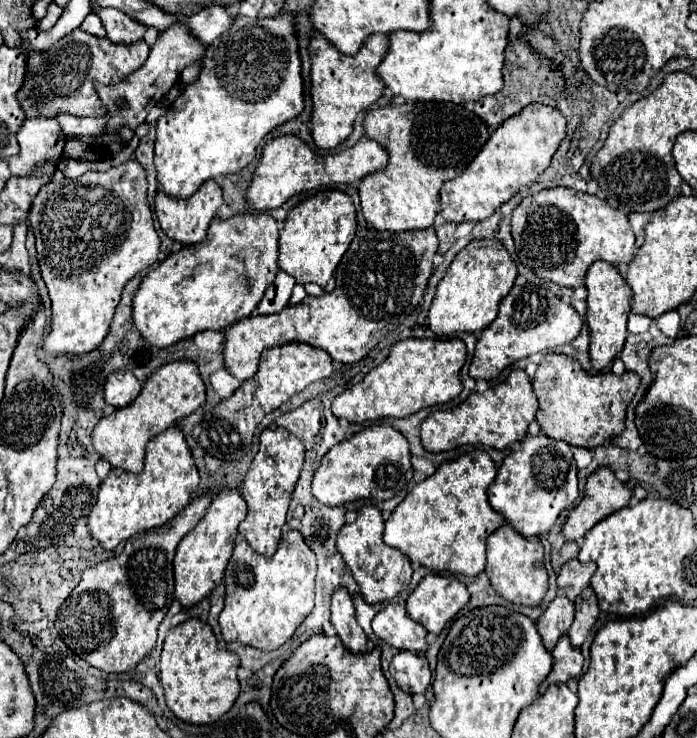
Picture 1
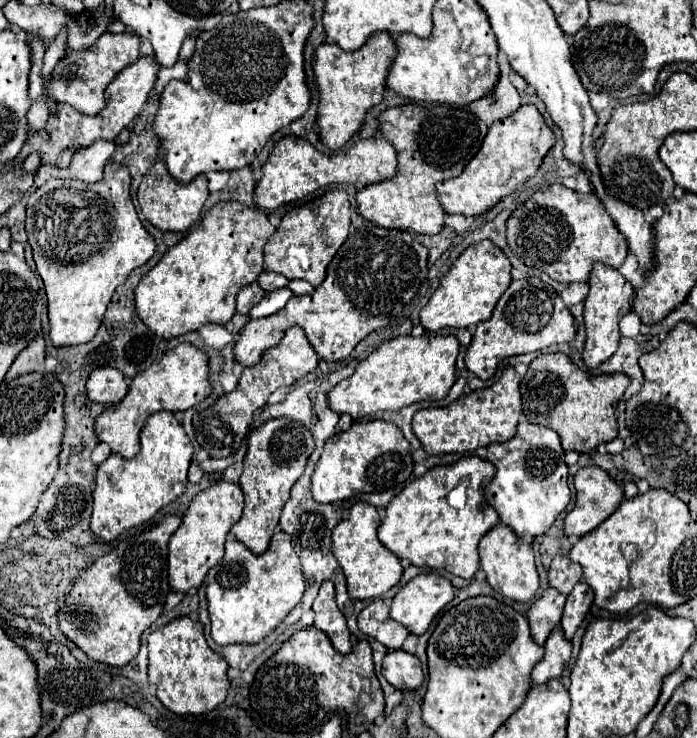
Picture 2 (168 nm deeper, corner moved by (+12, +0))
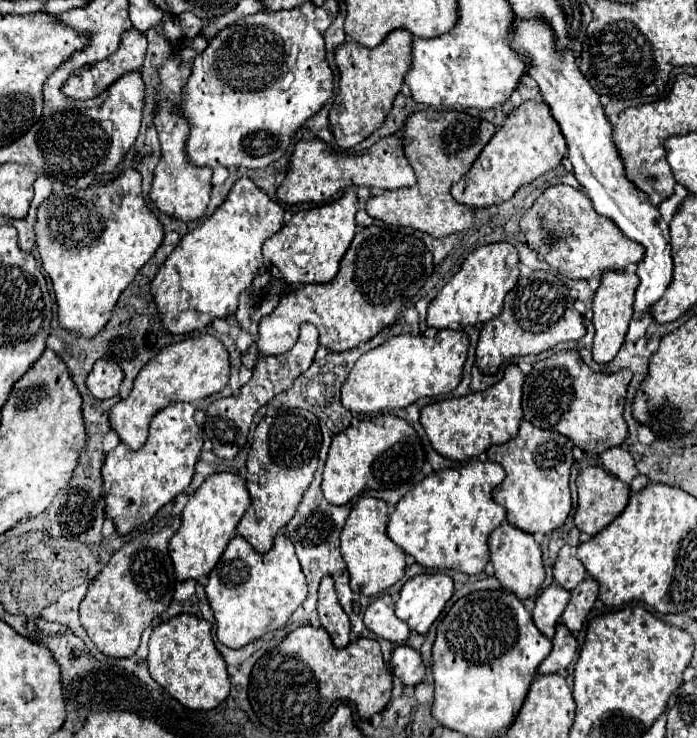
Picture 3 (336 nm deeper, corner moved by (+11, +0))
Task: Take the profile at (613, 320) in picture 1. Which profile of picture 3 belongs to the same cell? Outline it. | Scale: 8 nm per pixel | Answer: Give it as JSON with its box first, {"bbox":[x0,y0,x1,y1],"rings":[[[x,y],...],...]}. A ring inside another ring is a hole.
{"bbox":[593,270,639,364],"rings":[[[607,270],[601,278],[601,286],[593,298],[593,324],[595,324],[595,340],[593,340],[593,360],[597,364],[611,362],[629,330],[629,320],[633,316],[633,296],[637,290],[639,278],[633,272],[613,272]]]}

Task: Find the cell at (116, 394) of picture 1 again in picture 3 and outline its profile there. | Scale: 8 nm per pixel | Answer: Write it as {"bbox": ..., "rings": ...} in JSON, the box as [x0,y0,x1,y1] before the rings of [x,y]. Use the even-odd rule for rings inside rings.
{"bbox":[87,360,123,400],"rings":[[[97,360],[93,364],[93,370],[87,376],[87,388],[91,390],[91,394],[99,400],[107,400],[119,394],[123,382],[123,372],[121,368],[111,362],[111,360]]]}

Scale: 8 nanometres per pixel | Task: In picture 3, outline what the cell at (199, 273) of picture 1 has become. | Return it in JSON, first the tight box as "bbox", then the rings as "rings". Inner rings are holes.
{"bbox":[151,178,283,334],"rings":[[[241,178],[233,184],[225,202],[195,230],[185,234],[177,248],[169,254],[169,258],[159,268],[155,280],[151,282],[151,292],[157,302],[157,308],[163,316],[163,324],[173,334],[191,334],[209,326],[215,318],[225,318],[235,314],[237,298],[243,290],[247,290],[259,272],[265,272],[261,246],[267,238],[279,232],[283,226],[283,208],[279,202],[271,200],[253,180]]]}

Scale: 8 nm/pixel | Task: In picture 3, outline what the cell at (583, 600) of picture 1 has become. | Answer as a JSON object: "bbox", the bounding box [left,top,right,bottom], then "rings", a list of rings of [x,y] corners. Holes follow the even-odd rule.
{"bbox":[563,578,599,632],"rings":[[[585,578],[581,584],[577,584],[571,590],[571,602],[563,612],[563,624],[567,624],[567,628],[571,628],[571,632],[579,632],[583,626],[585,616],[591,612],[591,608],[595,606],[599,594],[599,584],[593,578]]]}

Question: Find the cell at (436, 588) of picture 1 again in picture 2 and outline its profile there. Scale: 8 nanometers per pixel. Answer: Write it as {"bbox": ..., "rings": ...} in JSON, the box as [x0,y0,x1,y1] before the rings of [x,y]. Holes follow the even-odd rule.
{"bbox":[390,574,454,634],"rings":[[[420,574],[404,584],[392,600],[390,616],[412,634],[424,634],[436,614],[454,600],[454,586],[438,574]]]}

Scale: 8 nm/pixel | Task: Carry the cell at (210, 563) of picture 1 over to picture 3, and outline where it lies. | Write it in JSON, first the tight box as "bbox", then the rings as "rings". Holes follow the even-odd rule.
{"bbox":[169,472,251,580],"rings":[[[219,472],[211,474],[189,498],[183,516],[181,516],[181,528],[175,532],[175,536],[169,542],[169,554],[175,564],[175,576],[177,580],[187,578],[201,578],[207,576],[217,560],[221,558],[227,542],[231,540],[239,520],[251,506],[251,498],[245,486],[245,480],[239,474],[233,472]]]}

